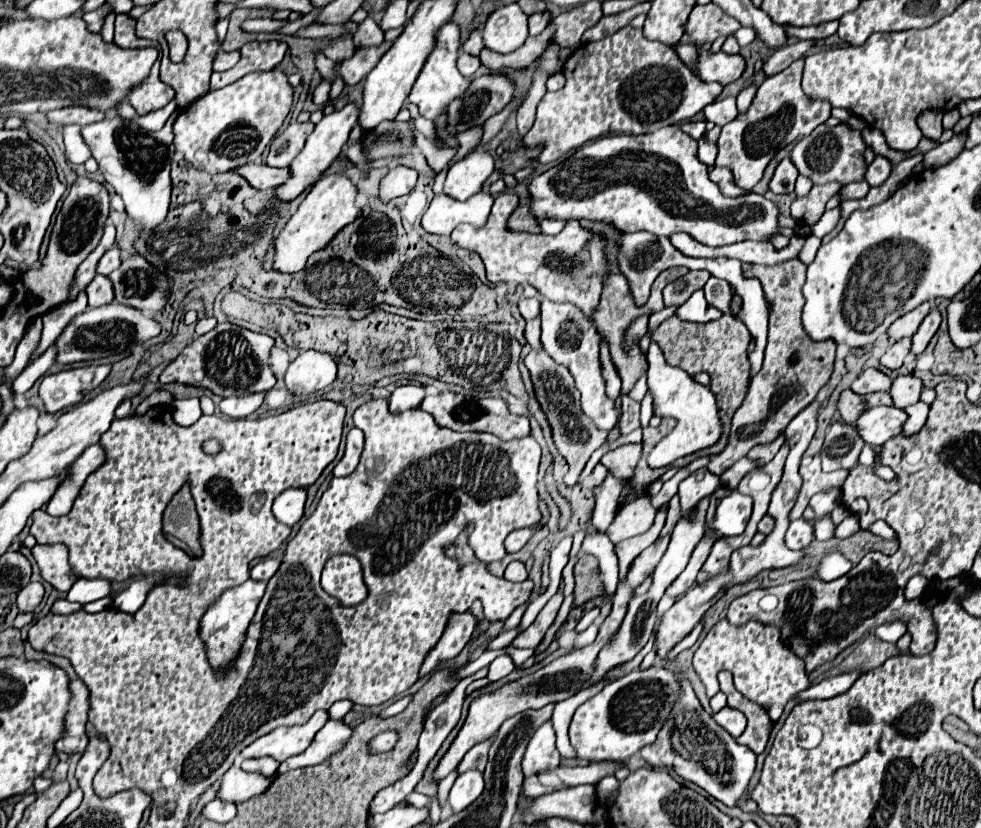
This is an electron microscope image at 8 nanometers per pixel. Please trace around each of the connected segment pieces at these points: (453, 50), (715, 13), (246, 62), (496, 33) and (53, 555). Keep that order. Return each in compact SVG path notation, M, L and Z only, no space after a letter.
M448 22L436 34L436 48L428 56L428 60L426 60L426 64L424 64L424 68L422 68L416 84L412 86L410 96L408 96L408 100L418 106L420 116L424 116L428 120L436 120L438 116L446 116L448 114L448 104L452 100L460 98L470 88L472 78L462 76L460 70L458 70L458 66L456 66L458 48L460 48L460 26L456 22Z
M716 4L706 6L694 6L694 10L688 16L686 22L686 34L694 40L696 46L704 46L708 42L714 42L718 36L730 36L734 34L742 24L724 14Z
M280 40L253 41L245 44L240 50L241 58L236 66L226 72L212 74L210 90L224 88L250 72L274 70L282 62L286 50L288 50L286 42L280 42Z
M514 2L512 6L496 8L484 24L482 38L484 46L494 52L514 52L528 38L528 14L520 10L518 2Z
M36 544L32 556L36 558L42 578L60 592L66 592L66 586L72 586L72 582L79 578L68 566L68 548L64 544Z

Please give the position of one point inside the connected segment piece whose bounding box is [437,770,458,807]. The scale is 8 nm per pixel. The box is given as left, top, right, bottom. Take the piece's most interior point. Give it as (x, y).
(444, 786)

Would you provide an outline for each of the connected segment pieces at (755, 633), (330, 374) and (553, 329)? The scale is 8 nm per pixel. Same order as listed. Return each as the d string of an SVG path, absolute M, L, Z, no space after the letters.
M720 620L706 634L702 646L696 650L694 670L704 682L709 699L719 692L717 676L720 670L732 672L736 688L748 700L760 706L770 706L768 713L774 724L790 698L810 686L804 662L780 642L780 632L774 626L766 626L756 620L750 620L744 626L730 626L726 620Z
M314 348L300 350L298 358L290 364L286 372L286 388L292 394L312 394L328 384L332 384L338 376L338 364L332 354L318 352Z
M542 300L542 310L540 310L540 320L542 320L542 344L544 350L550 354L550 358L558 364L564 364L570 374L574 376L576 388L582 394L582 410L584 414L596 424L600 430L610 430L616 420L621 415L620 410L614 408L614 400L610 400L604 392L604 380L601 376L601 366L599 360L600 336L594 332L594 326L572 308L572 304L556 304L550 300Z

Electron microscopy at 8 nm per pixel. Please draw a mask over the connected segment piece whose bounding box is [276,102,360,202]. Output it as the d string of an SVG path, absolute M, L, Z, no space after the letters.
M348 102L342 110L336 110L336 112L328 114L328 116L324 116L324 118L316 124L314 132L312 132L312 134L308 136L308 140L306 140L304 150L302 150L302 152L296 156L296 160L290 164L290 168L292 168L292 178L290 178L288 182L284 182L282 186L278 186L278 190L276 190L276 198L278 198L280 202L288 202L288 200L296 198L304 188L312 186L312 184L322 176L322 172L324 172L324 170L338 158L338 154L342 152L342 146L346 144L346 140L348 140L348 136L350 136L350 130L358 124L358 116L360 116L358 104L356 104L356 102Z

